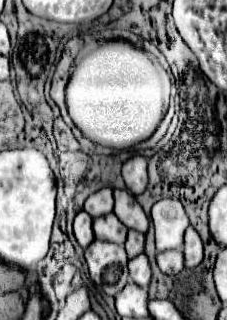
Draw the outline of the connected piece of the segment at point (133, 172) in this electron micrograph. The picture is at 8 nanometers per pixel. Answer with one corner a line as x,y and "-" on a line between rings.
132,156
130,160
124,162
122,166
122,178
126,182
126,188
136,196
146,190
148,184
148,174
146,174
146,158
142,156

